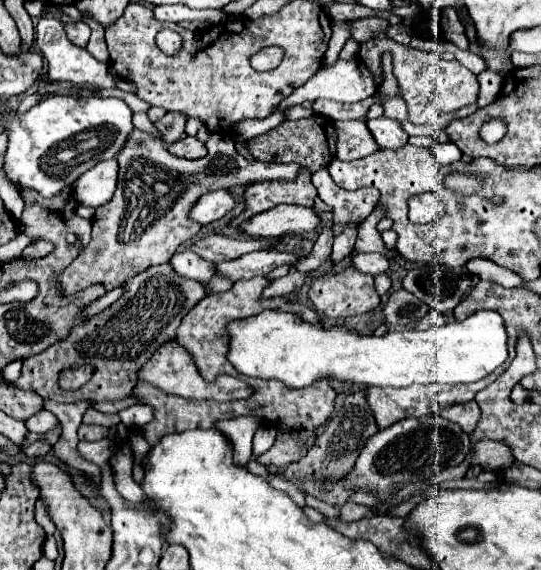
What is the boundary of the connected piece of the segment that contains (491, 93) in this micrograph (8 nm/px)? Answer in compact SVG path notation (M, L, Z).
M485 69L483 73L477 75L477 81L479 81L479 101L477 101L477 107L487 107L489 103L493 103L501 91L501 77L495 73L495 71L489 71Z

